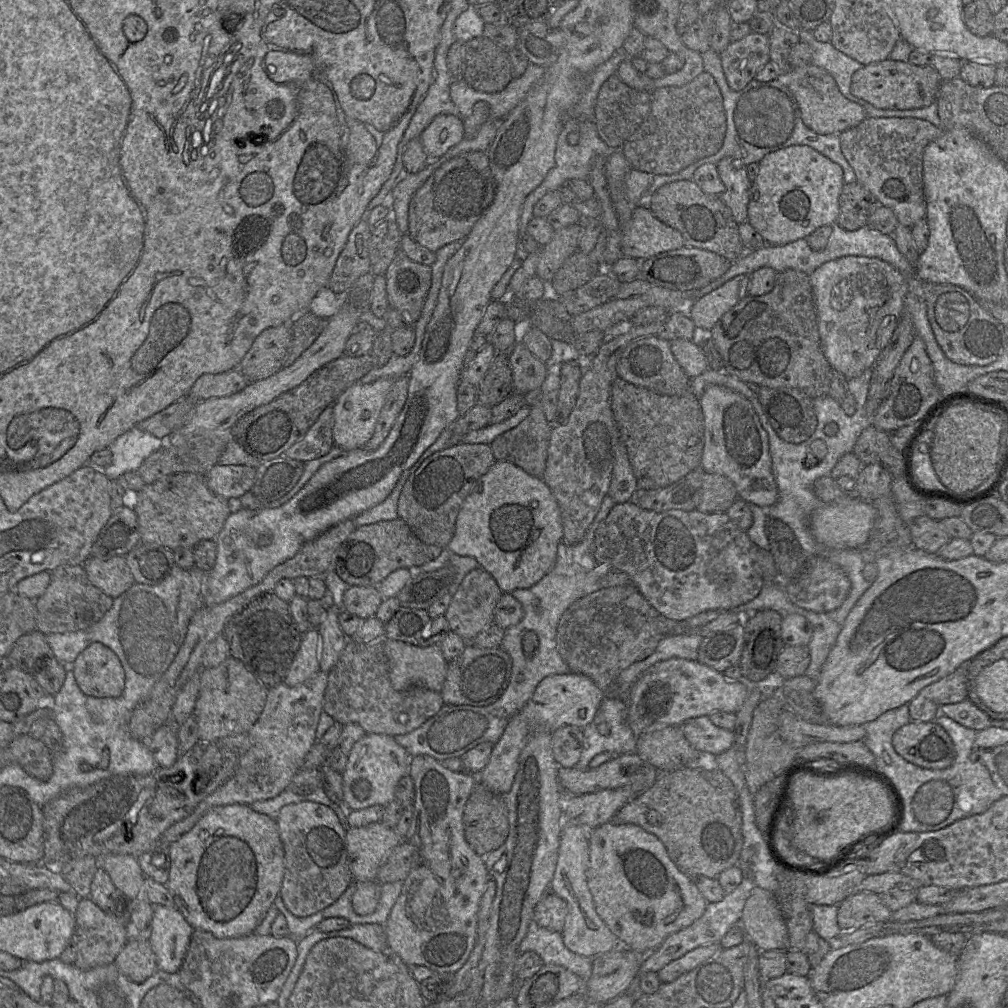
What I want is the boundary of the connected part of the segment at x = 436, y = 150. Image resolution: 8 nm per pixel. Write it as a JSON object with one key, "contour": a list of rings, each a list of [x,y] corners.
{"contour":[[[452,114],[437,115],[419,138],[428,160],[438,159],[464,138],[463,119]]]}

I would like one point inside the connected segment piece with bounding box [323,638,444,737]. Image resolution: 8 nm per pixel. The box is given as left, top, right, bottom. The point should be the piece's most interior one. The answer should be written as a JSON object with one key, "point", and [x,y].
{"point":[359,691]}

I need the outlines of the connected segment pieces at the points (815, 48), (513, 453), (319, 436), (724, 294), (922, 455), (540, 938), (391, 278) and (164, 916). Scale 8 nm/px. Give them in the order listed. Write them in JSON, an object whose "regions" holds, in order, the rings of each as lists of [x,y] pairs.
{"regions":[[[[797,30],[797,34],[799,36],[799,39],[807,43],[811,48],[811,51],[812,51],[811,64],[826,70],[834,78],[842,95],[846,97],[848,100],[862,106],[868,117],[869,116],[886,117],[886,110],[893,110],[893,109],[878,109],[874,107],[873,105],[871,105],[870,103],[853,96],[852,93],[850,92],[851,79],[852,79],[853,74],[857,70],[862,68],[864,65],[852,59],[851,57],[845,55],[841,51],[837,50],[830,42],[818,42],[813,37],[812,31]]],[[[540,389],[524,395],[526,405],[531,406],[530,414],[515,428],[499,435],[491,444],[491,450],[496,461],[507,461],[520,467],[526,473],[542,479],[547,462],[548,447],[552,424],[546,420],[540,407]]],[[[333,405],[326,407],[303,439],[289,447],[280,457],[302,462],[327,454],[334,445],[332,436]]],[[[737,275],[718,288],[690,302],[687,312],[700,334],[707,336],[715,323],[748,295],[749,275]]],[[[931,429],[921,432],[910,446],[909,476],[914,487],[922,493],[948,494],[932,466],[930,449],[933,440]]],[[[533,921],[518,947],[518,955],[529,951],[535,952],[543,964],[558,965],[568,969],[584,984],[591,975],[591,958],[571,952],[565,947],[560,932],[540,927]]],[[[398,249],[384,277],[389,307],[401,312],[413,327],[431,286],[431,267],[410,260]]],[[[154,905],[150,946],[160,970],[178,972],[194,928],[176,907]]]]}

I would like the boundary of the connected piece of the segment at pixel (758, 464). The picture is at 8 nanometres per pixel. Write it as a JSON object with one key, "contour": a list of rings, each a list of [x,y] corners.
{"contour":[[[708,386],[699,398],[704,416],[704,447],[701,467],[705,473],[717,473],[729,478],[736,487],[738,498],[767,509],[778,500],[778,488],[772,473],[768,434],[762,427],[750,401],[726,387]]]}

